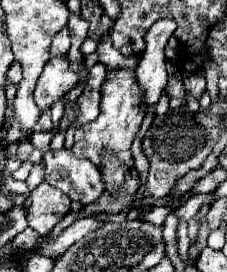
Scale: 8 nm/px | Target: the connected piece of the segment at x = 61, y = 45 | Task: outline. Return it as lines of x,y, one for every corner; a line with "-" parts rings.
63,28
63,30
59,32
59,36
55,36
55,40
53,40
53,44
51,44
51,58
57,58
57,56
67,56
69,46
71,46
69,28

